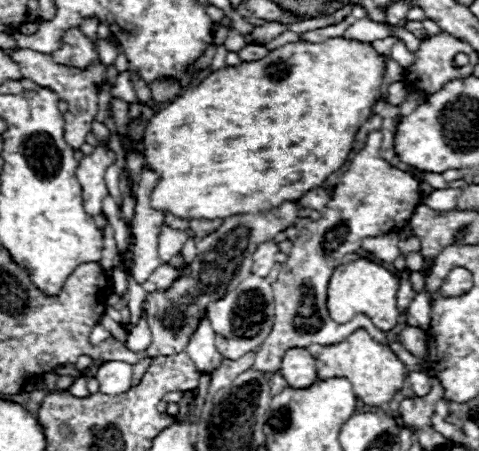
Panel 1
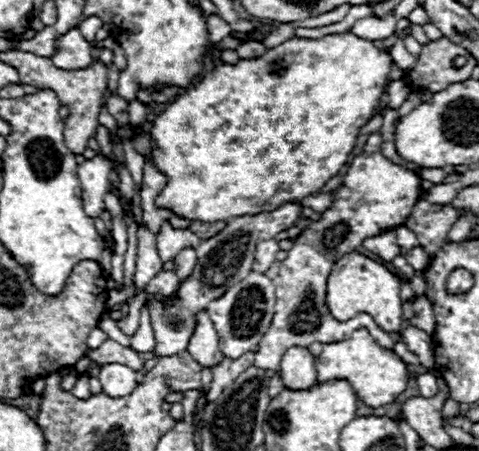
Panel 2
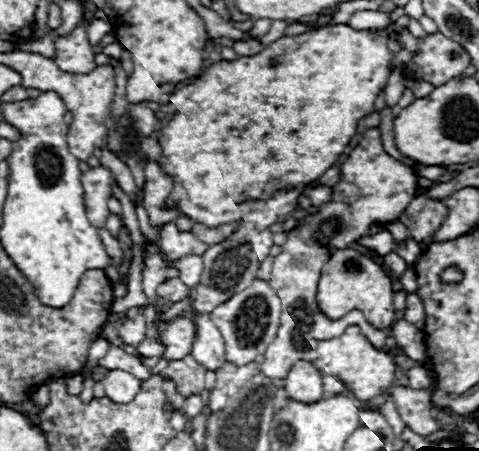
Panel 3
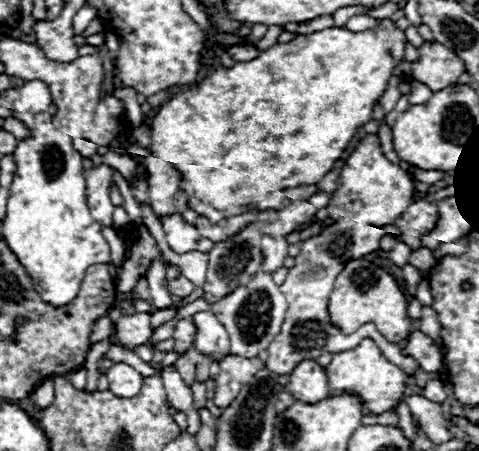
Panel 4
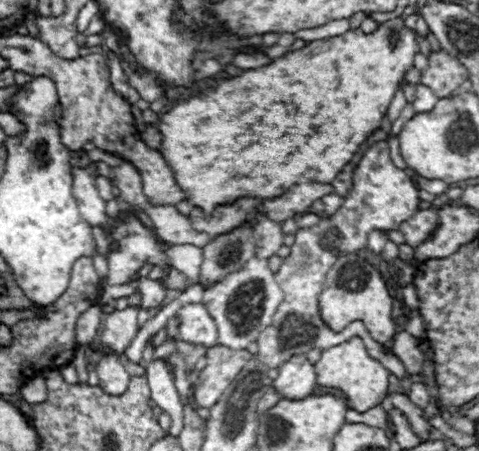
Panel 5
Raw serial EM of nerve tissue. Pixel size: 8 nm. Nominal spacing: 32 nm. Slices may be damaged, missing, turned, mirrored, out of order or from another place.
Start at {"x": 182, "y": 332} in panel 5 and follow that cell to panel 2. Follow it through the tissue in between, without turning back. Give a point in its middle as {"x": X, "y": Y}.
{"x": 203, "y": 346}

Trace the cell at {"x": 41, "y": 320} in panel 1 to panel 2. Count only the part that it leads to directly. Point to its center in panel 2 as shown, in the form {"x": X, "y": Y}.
{"x": 20, "y": 334}

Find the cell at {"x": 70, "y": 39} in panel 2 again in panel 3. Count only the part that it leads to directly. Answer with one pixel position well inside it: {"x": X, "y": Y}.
{"x": 75, "y": 54}

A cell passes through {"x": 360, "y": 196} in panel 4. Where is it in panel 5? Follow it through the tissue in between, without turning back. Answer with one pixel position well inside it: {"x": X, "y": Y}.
{"x": 382, "y": 195}

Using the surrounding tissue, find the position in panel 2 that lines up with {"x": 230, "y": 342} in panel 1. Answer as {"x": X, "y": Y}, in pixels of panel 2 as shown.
{"x": 231, "y": 341}

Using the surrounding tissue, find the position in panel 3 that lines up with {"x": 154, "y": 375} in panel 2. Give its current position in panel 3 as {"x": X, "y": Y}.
{"x": 157, "y": 382}

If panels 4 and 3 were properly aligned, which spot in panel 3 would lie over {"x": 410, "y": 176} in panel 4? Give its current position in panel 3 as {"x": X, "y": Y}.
{"x": 413, "y": 171}

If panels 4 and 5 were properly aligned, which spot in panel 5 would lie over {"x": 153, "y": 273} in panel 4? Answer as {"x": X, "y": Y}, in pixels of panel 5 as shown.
{"x": 143, "y": 266}

